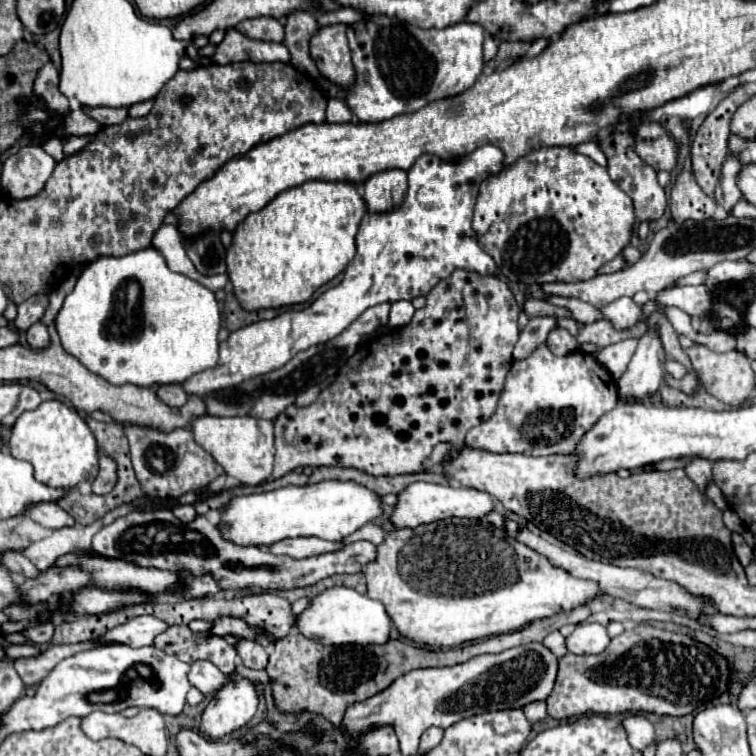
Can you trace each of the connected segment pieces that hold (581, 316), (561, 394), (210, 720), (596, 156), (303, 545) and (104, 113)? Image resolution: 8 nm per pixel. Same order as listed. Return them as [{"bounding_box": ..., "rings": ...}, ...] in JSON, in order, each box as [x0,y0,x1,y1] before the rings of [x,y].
[{"bounding_box":[548,295,604,323],"rings":[[[552,295],[552,297],[548,297],[548,303],[570,309],[572,315],[574,315],[574,319],[576,319],[578,323],[594,323],[594,319],[602,319],[602,317],[604,317],[598,307],[594,307],[594,305],[590,305],[590,303],[584,303],[584,301],[580,301],[580,299],[566,299],[566,297],[556,297],[556,295]]]},{"bounding_box":[466,345,618,457],"rings":[[[540,345],[530,357],[512,363],[494,415],[468,431],[466,445],[532,457],[570,453],[598,417],[614,409],[618,401],[614,377],[592,355],[576,351],[556,357],[546,345]]]},{"bounding_box":[198,679,258,739],"rings":[[[238,679],[228,683],[206,705],[198,731],[208,739],[222,739],[224,735],[248,725],[256,713],[256,707],[258,695],[252,681]]]},{"bounding_box":[576,143,606,165],"rings":[[[582,143],[576,146],[576,151],[590,157],[592,161],[596,161],[598,165],[606,165],[606,155],[602,155],[602,149],[596,145],[596,143]]]},{"bounding_box":[266,539,342,559],"rings":[[[282,539],[278,543],[272,543],[266,549],[268,553],[274,555],[290,555],[294,559],[302,559],[302,557],[310,557],[310,555],[318,555],[318,553],[326,553],[326,551],[336,551],[338,547],[342,547],[340,543],[334,541],[324,541],[324,539]]]},{"bounding_box":[82,107,128,127],"rings":[[[82,107],[82,109],[84,109],[84,113],[86,113],[88,117],[96,119],[102,127],[106,127],[106,125],[118,125],[118,123],[122,123],[122,121],[128,117],[128,115],[126,115],[128,109],[124,109],[124,107],[120,107],[120,109],[112,109],[112,107],[88,109],[88,107]]]}]

